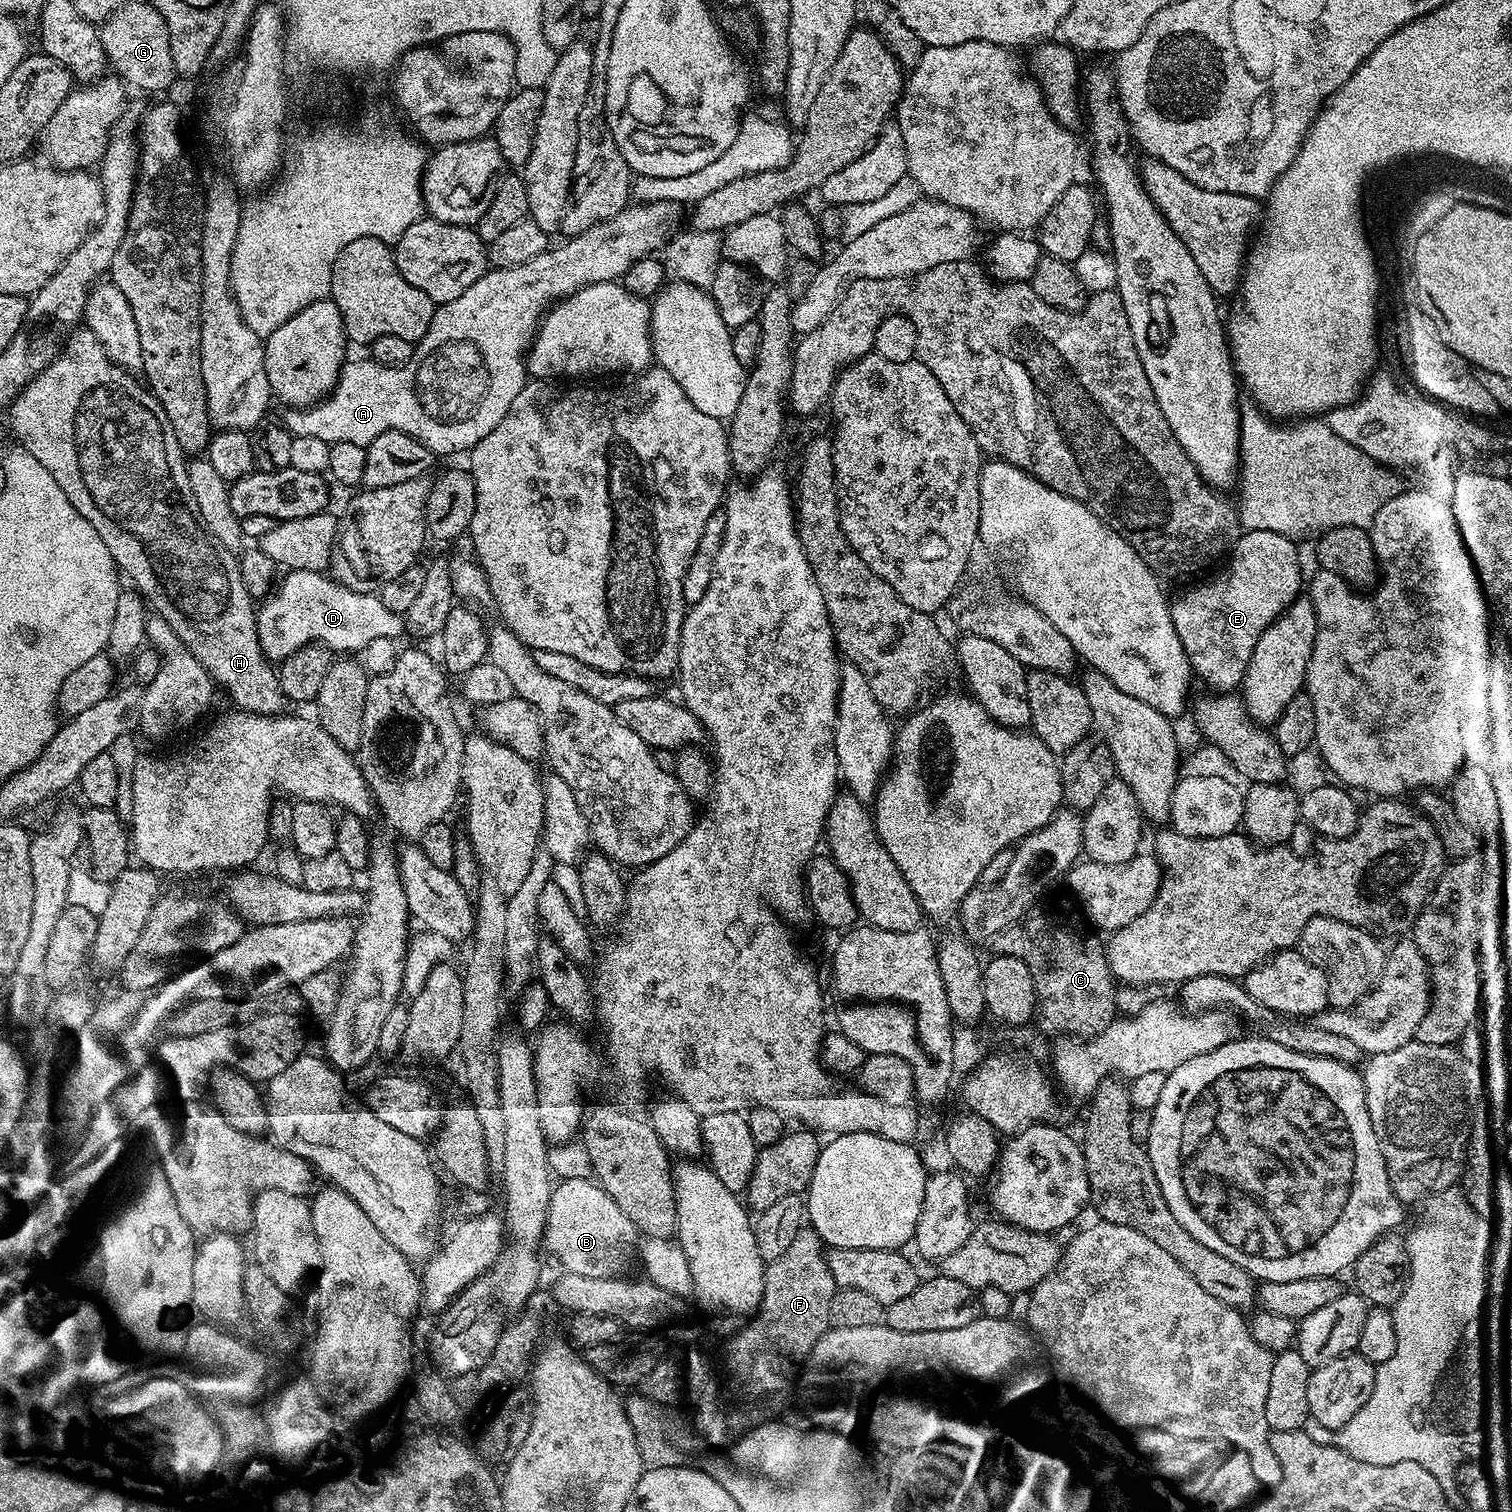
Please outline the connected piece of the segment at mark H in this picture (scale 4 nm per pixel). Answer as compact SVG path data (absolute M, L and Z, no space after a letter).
M77 326L68 333L68 339L64 341L60 352L50 361L43 372L38 373L24 388L16 395L7 409L6 415L12 423L12 432L20 439L19 447L30 453L58 482L62 494L70 498L70 506L98 530L98 538L106 542L106 550L114 558L117 569L121 573L132 577L137 588L144 594L147 602L160 614L167 626L174 632L175 636L183 643L185 651L198 658L205 670L217 685L220 684L228 691L228 696L233 700L235 707L242 712L253 712L259 716L279 716L285 711L286 699L280 689L278 672L265 656L258 630L256 629L256 611L254 609L254 598L246 590L244 584L232 584L232 608L224 608L224 568L220 568L220 556L216 556L216 548L212 548L213 539L208 533L206 525L200 520L199 511L196 509L194 494L190 488L190 479L187 477L187 465L185 453L181 452L178 446L178 438L174 438L174 426L170 426L170 418L166 418L166 410L154 398L151 392L136 376L126 368L115 364L106 354L102 344L94 333L87 326Z

